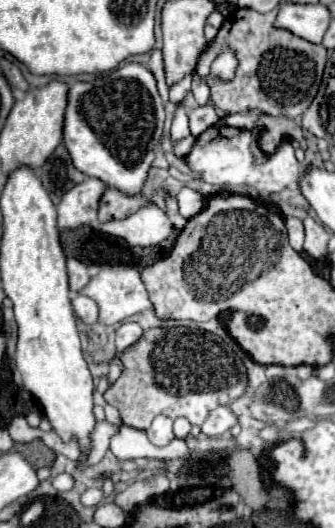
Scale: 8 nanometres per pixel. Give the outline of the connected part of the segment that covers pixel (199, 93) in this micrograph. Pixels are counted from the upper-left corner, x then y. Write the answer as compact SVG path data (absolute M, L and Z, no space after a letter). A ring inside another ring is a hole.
M193 73L193 95L199 105L209 103L209 87L203 83L203 79L197 73Z

